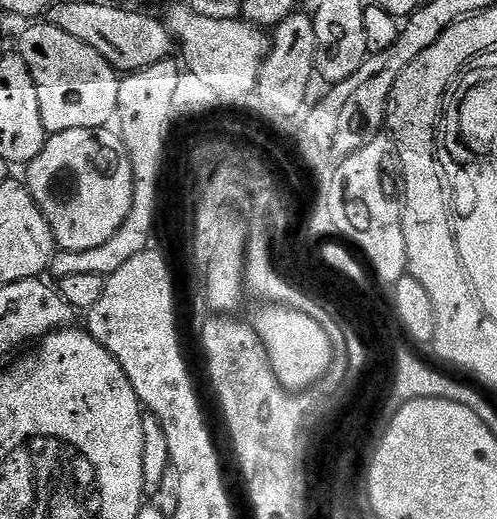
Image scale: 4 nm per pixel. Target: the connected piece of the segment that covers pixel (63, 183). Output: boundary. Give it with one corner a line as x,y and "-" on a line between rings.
94,127
54,132
25,171
27,192
41,209
60,251
105,245
131,212
133,169
118,130

